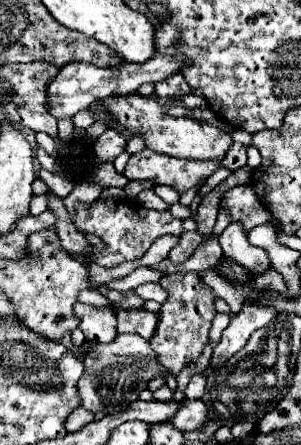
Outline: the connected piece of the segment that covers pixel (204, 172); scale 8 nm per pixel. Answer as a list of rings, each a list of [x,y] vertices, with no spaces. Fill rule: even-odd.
[[[150,149],[134,153],[126,163],[124,175],[132,181],[152,181],[156,185],[170,185],[180,195],[188,189],[200,187],[210,175],[222,167],[220,161],[178,159],[170,155],[158,155]]]

